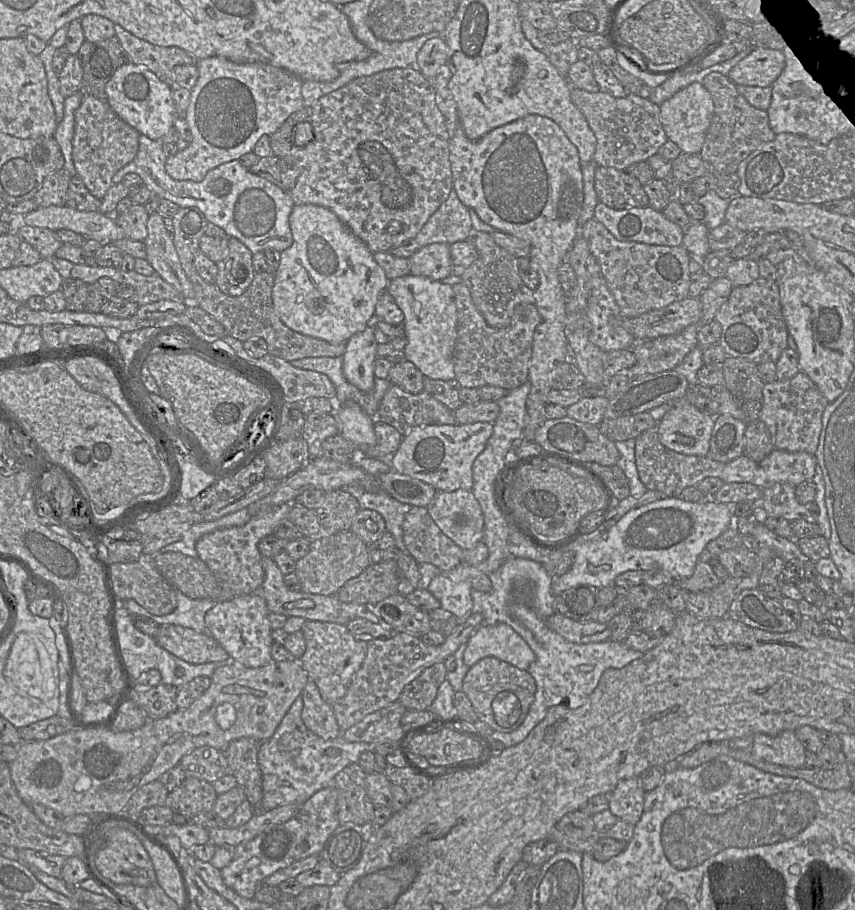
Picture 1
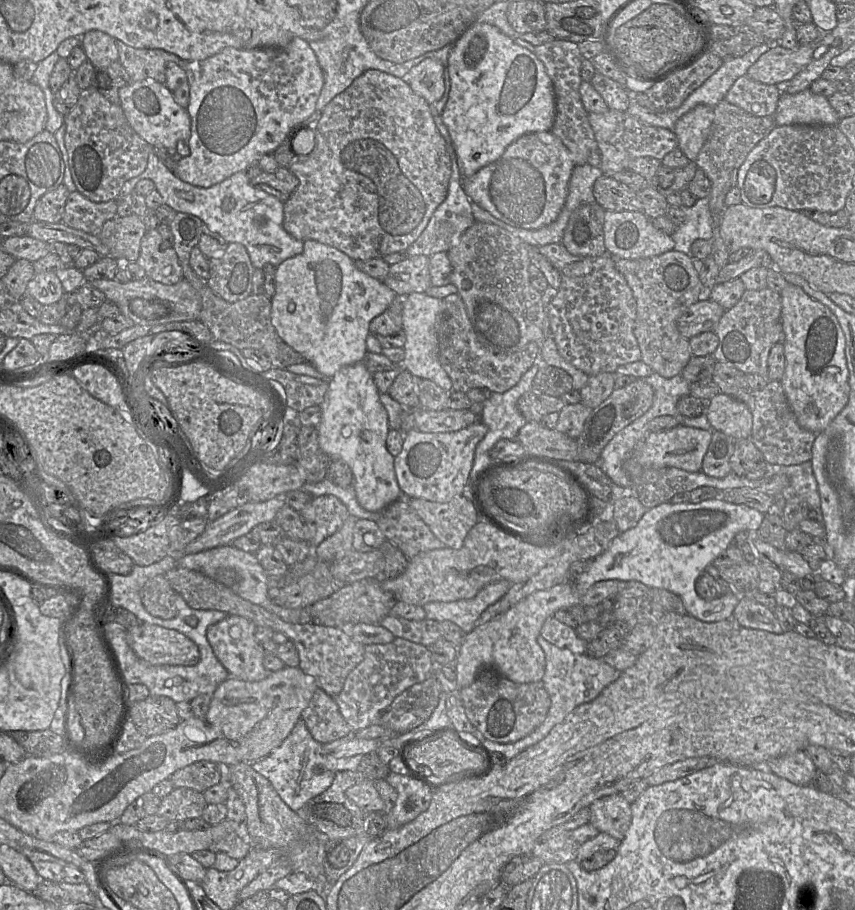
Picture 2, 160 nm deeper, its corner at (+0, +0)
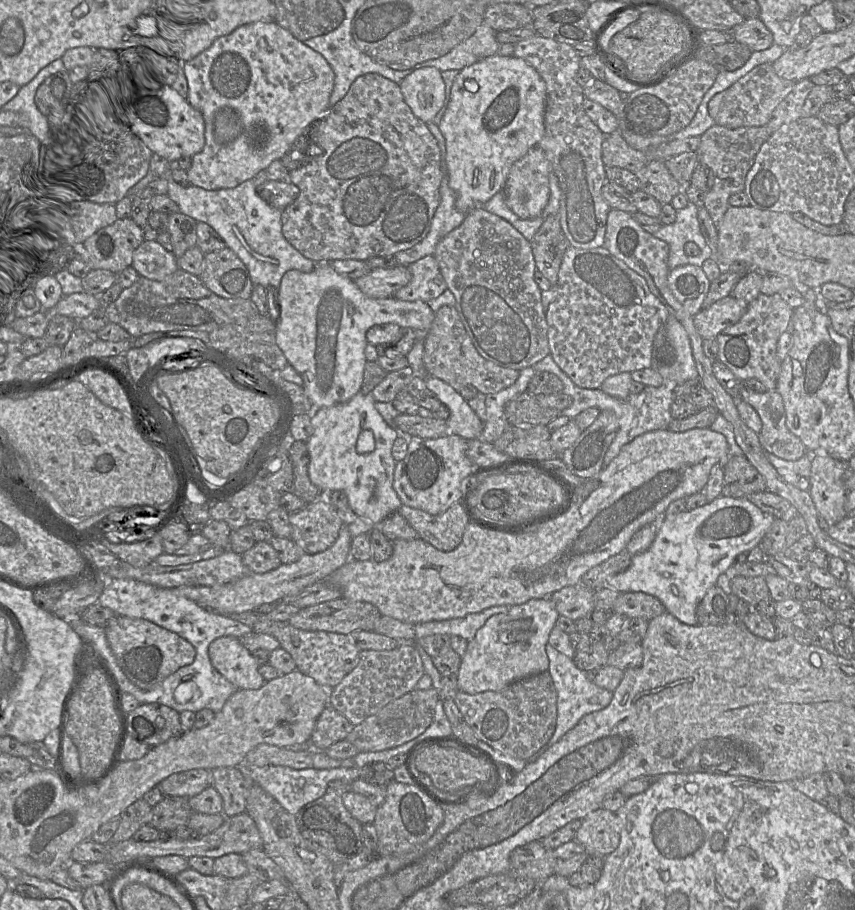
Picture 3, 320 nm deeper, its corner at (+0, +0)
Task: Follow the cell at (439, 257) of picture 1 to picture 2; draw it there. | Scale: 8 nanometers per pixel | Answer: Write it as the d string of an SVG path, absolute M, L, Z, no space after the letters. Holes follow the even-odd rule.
M410 256L390 265L384 283L399 296L407 296L414 292L426 292L432 286L429 257Z

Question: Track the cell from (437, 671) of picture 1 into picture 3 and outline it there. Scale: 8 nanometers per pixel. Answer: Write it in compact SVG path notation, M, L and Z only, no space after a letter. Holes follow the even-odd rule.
M434 687L413 689L354 726L345 739L354 744L359 752L377 752L400 746L418 737L430 726L439 699L439 692Z

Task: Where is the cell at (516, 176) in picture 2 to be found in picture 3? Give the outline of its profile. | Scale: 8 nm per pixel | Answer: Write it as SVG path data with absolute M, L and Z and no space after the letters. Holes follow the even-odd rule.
M538 145L512 165L502 191L517 216L533 219L542 215L550 196L550 172L551 164Z

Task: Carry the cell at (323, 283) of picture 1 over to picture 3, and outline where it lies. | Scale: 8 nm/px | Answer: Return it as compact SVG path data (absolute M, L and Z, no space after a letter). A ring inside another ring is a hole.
M317 263L308 273L288 270L278 290L280 318L275 327L276 343L301 375L314 410L345 403L360 392L367 363L366 333L372 326L394 323L415 331L429 331L435 319L427 302L366 296L353 280L338 274L330 263Z

